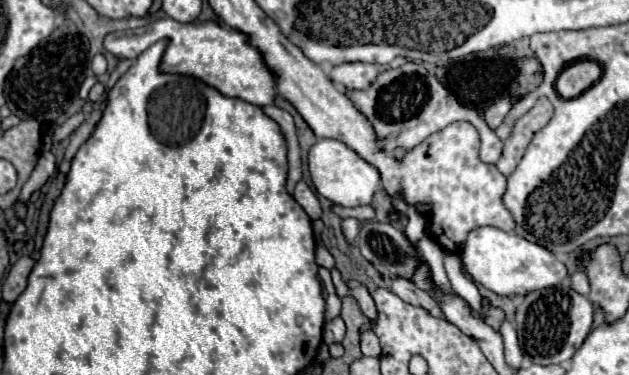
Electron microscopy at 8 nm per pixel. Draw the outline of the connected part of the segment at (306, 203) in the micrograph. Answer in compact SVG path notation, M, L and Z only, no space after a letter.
M298 182L296 184L296 190L294 190L294 200L304 208L304 212L308 214L308 218L314 222L322 216L322 210L320 210L320 202L318 198L314 196L314 192L304 184L304 182Z

